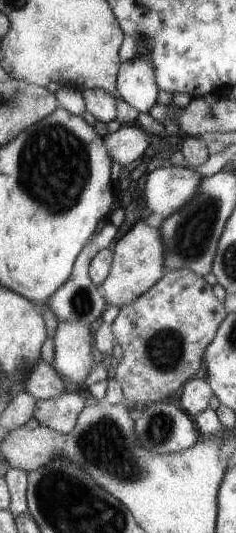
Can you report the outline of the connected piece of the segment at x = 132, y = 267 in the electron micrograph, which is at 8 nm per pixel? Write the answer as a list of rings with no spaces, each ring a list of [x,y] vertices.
[[[143,220],[136,222],[114,246],[108,276],[99,285],[106,306],[118,308],[130,304],[142,292],[153,286],[162,276],[162,242],[158,228],[152,228]]]

